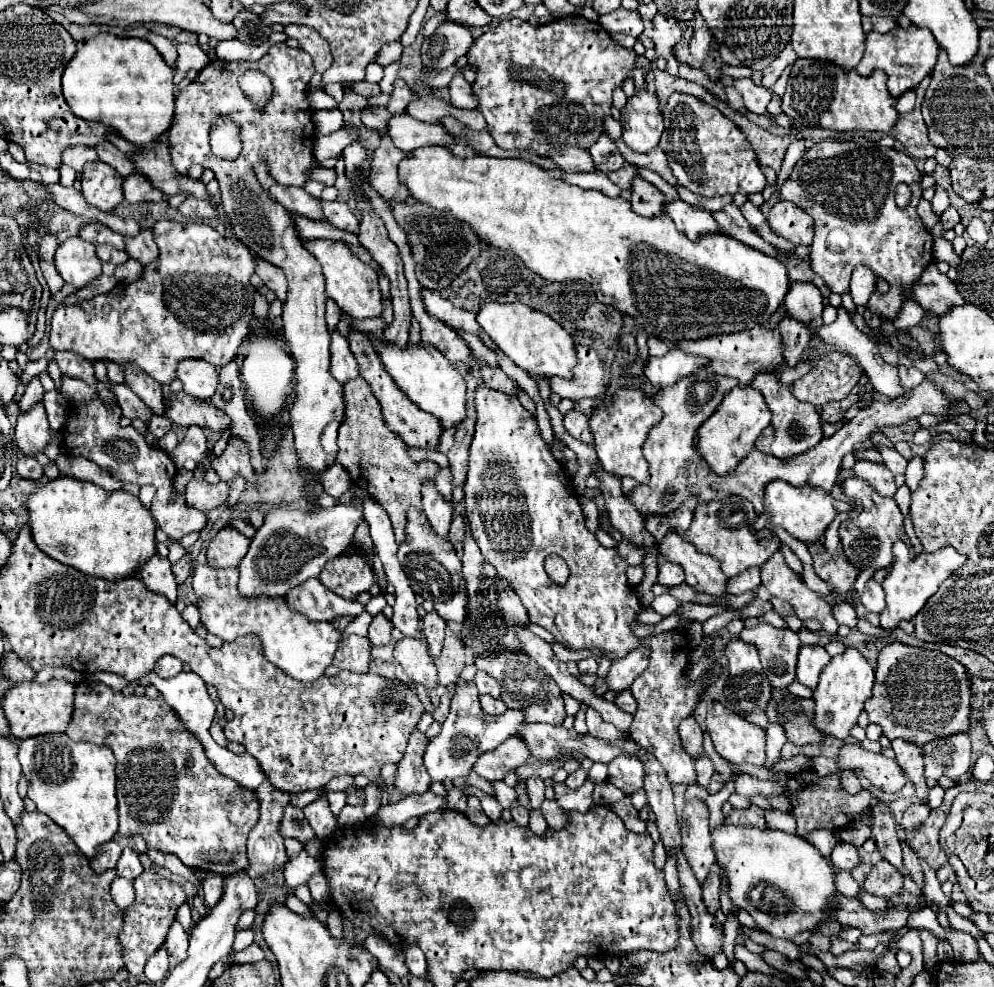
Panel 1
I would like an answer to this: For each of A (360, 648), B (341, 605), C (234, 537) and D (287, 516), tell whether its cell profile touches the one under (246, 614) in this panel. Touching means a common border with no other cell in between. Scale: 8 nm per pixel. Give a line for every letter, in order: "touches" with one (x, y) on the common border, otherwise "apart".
A: touches (334, 654)
B: touches (303, 613)
C: touches (221, 568)
D: touches (255, 593)

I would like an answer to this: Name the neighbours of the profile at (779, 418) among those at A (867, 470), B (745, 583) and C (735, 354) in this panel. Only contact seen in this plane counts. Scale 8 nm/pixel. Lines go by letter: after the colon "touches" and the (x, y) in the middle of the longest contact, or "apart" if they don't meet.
A: apart
B: apart
C: touches (757, 373)

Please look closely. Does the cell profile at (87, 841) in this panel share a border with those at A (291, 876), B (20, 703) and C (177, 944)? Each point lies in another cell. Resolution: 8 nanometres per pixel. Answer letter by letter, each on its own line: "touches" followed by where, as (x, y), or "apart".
A: apart
B: touches (43, 734)
C: apart

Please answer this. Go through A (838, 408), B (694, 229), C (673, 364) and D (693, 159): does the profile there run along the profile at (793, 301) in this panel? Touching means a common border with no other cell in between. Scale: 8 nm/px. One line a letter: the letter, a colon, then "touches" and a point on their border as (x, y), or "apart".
A: apart
B: apart
C: apart
D: apart

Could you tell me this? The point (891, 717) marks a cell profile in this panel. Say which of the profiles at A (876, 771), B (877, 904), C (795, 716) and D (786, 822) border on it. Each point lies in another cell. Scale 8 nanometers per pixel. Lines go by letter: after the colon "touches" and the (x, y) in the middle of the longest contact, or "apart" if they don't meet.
A: apart
B: apart
C: apart
D: apart

